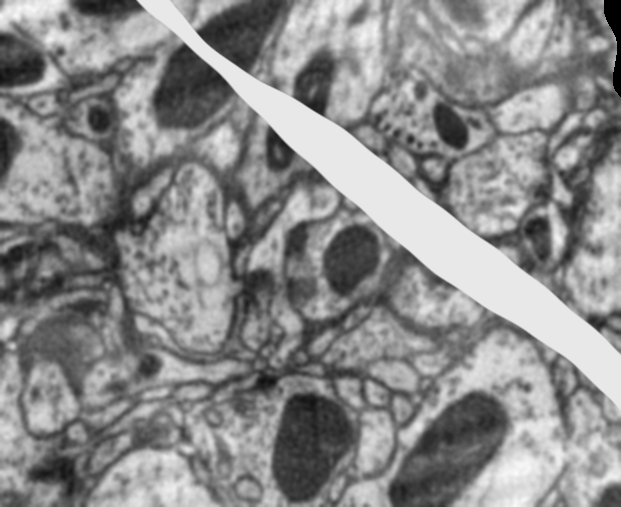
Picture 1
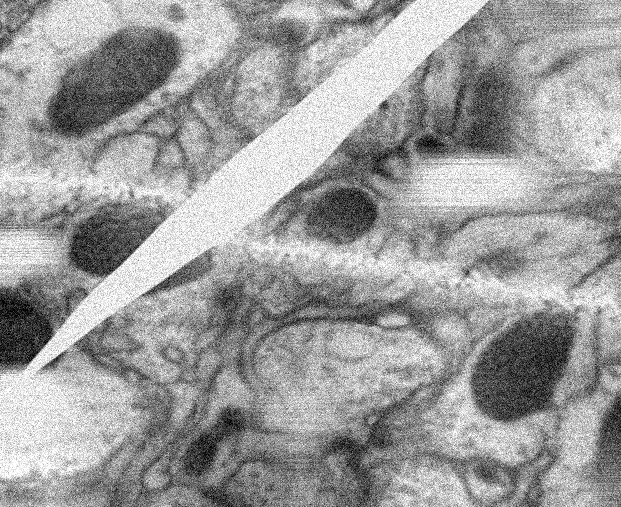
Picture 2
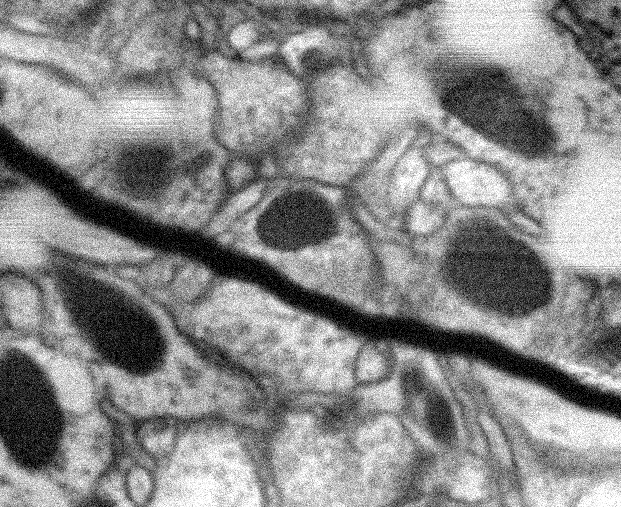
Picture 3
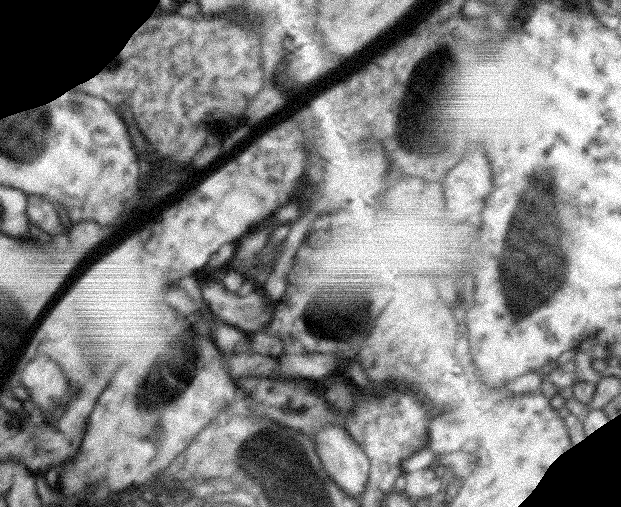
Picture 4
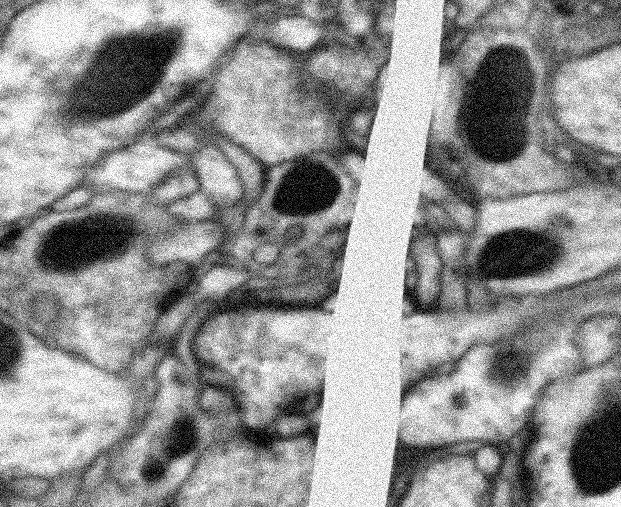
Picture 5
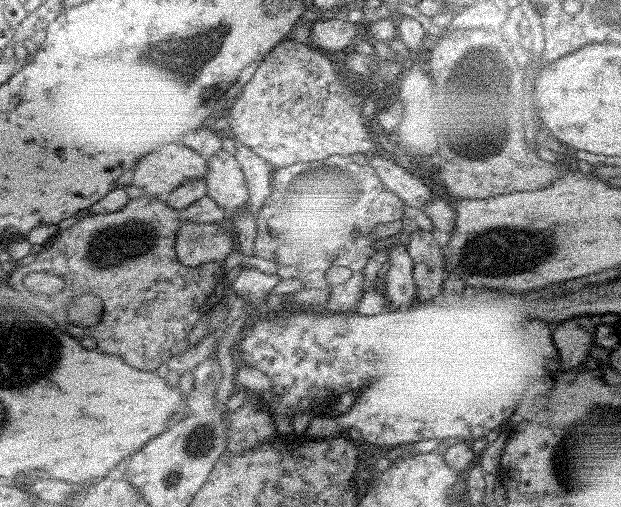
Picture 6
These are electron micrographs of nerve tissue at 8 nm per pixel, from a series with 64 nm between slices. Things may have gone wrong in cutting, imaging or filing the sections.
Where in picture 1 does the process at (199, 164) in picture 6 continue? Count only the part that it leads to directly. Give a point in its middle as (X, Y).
(376, 433)

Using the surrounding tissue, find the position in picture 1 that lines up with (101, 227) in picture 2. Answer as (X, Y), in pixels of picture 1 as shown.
(311, 473)

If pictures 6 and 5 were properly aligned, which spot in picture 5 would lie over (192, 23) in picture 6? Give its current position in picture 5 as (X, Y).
(151, 20)

